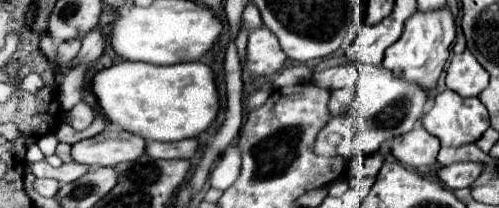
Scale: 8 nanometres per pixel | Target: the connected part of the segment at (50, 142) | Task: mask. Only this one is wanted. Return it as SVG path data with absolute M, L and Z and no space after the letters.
M43 135L41 139L39 139L39 149L43 151L43 155L53 155L55 153L55 147L57 147L57 137L55 135Z

